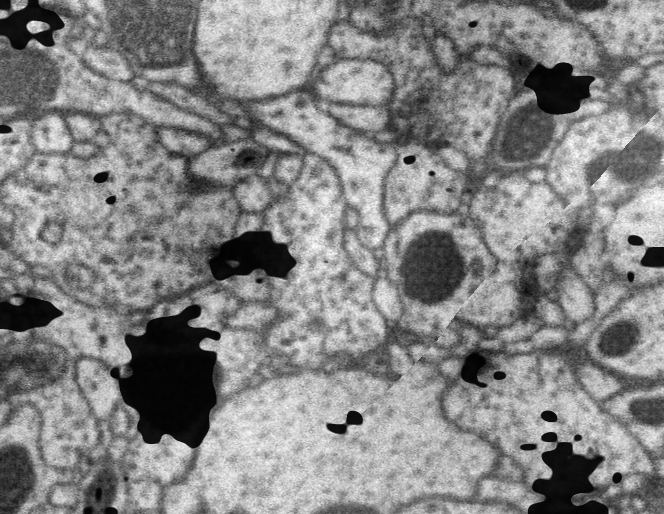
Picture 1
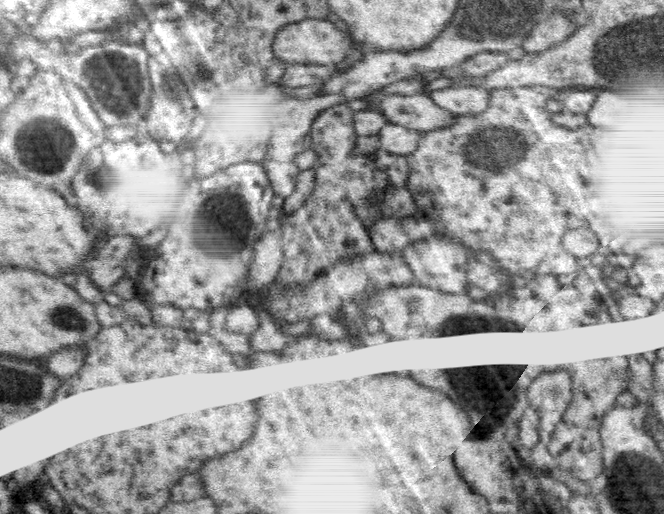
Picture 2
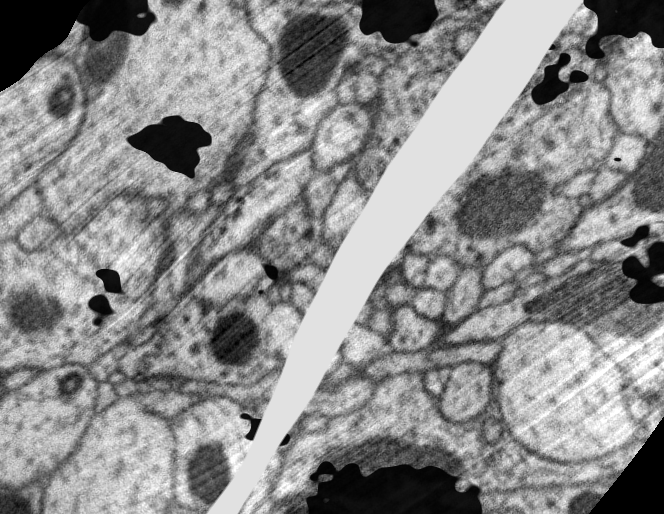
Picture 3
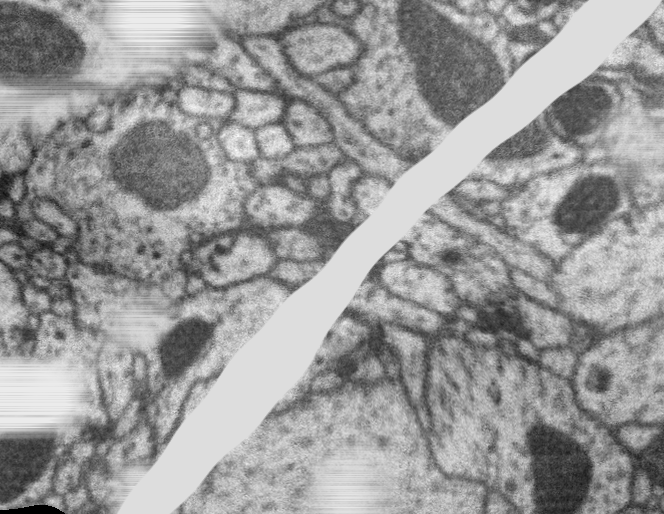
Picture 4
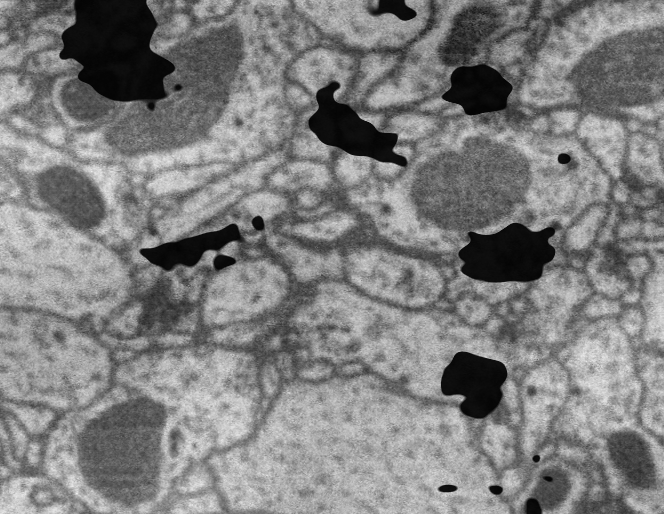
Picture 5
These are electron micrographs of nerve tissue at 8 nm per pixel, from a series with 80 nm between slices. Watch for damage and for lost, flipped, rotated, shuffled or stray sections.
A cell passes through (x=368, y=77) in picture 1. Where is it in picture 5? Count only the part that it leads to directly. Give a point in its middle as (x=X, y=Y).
(x=326, y=73)

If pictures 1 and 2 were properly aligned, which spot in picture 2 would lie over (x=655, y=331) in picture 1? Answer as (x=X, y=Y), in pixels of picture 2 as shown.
(x=22, y=305)

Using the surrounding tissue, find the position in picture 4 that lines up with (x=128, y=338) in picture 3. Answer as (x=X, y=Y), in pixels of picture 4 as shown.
(x=524, y=356)

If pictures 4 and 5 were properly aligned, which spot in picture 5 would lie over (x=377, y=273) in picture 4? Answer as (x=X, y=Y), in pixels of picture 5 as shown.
(x=286, y=276)

